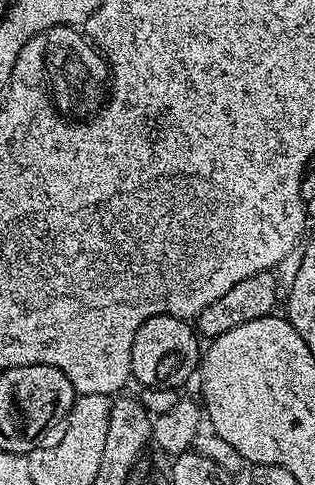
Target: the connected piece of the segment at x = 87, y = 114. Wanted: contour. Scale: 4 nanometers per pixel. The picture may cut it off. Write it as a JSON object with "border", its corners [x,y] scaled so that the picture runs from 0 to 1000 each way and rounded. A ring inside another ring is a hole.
{"border":[[[190,52],[152,62],[152,105],[140,113],[152,181],[181,233],[222,249],[283,247],[317,231],[349,190],[349,144],[327,109],[251,58]]]}

